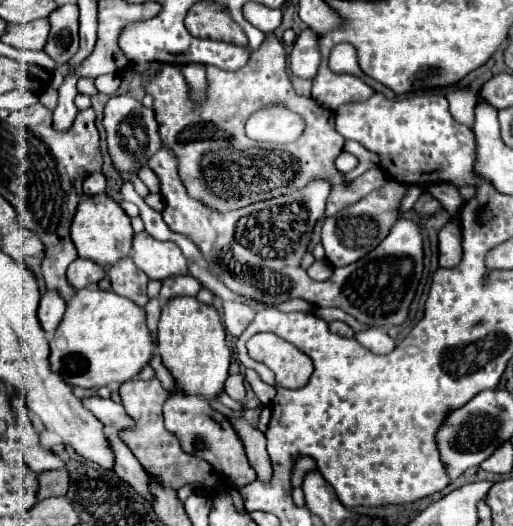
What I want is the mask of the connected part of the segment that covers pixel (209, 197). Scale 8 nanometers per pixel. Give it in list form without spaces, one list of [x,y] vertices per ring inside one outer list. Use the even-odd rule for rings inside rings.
[[[267,34],[261,48],[253,51],[249,62],[241,70],[225,72],[221,68],[207,66],[207,94],[209,96],[203,104],[193,104],[189,100],[187,84],[181,74],[180,66],[161,64],[159,74],[147,84],[147,94],[151,94],[155,100],[153,110],[155,110],[155,116],[159,122],[161,142],[163,142],[163,146],[169,146],[169,150],[173,150],[173,154],[177,154],[177,170],[179,170],[181,182],[185,182],[185,190],[189,190],[189,196],[197,198],[201,204],[209,206],[211,210],[217,210],[217,212],[237,210],[241,206],[249,206],[253,202],[269,200],[269,198],[287,194],[295,188],[301,188],[311,178],[327,178],[333,184],[333,192],[327,198],[325,216],[333,216],[341,208],[349,206],[351,202],[357,202],[359,198],[367,196],[371,190],[375,190],[387,182],[379,168],[371,168],[363,176],[359,176],[351,186],[343,186],[343,182],[337,174],[337,168],[335,168],[335,158],[337,158],[337,154],[341,154],[345,138],[341,138],[341,134],[335,130],[335,120],[333,120],[331,110],[319,106],[313,98],[297,96],[293,92],[291,80],[287,76],[285,60],[287,60],[287,54],[285,54],[283,44],[275,38],[275,34]],[[271,104],[283,104],[285,108],[295,110],[295,114],[299,114],[303,118],[305,130],[303,130],[301,138],[297,138],[297,142],[281,146],[281,144],[269,144],[269,142],[255,142],[255,140],[247,138],[247,134],[245,134],[247,118],[253,112],[257,112],[261,106],[271,106]]]

